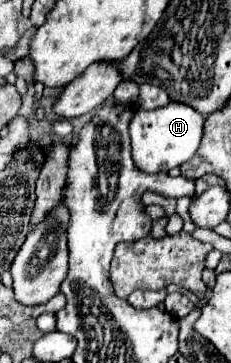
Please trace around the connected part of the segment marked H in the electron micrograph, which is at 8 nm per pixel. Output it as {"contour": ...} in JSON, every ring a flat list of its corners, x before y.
{"contour":[[173,100,155,110,137,110,129,124,133,160,137,168,141,168,143,172,155,174,161,170,171,170,191,160,191,156,199,150,199,144,203,138,203,124,205,124,205,118,195,108]]}

